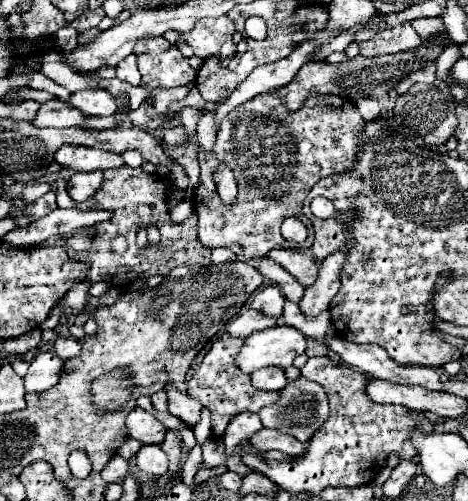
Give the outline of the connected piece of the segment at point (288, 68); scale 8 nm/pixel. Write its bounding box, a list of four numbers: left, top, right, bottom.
[216,30,332,124]

